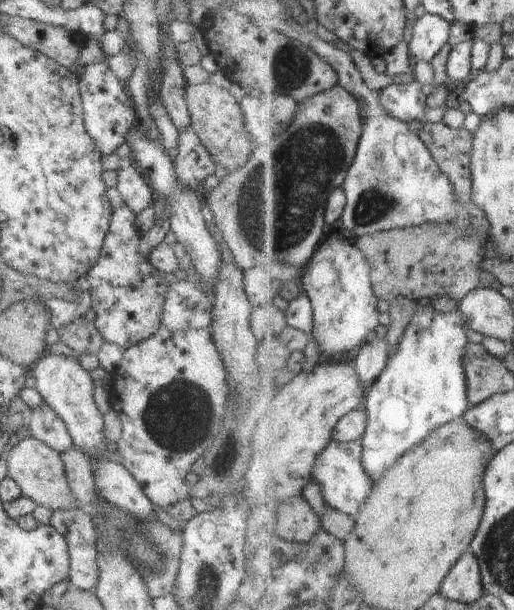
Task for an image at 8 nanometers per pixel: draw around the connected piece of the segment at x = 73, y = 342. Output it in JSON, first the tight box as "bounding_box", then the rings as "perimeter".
{"bounding_box":[57,318,104,355],"perimeter":[[[77,318],[70,325],[60,328],[57,332],[60,341],[68,345],[77,355],[97,355],[104,345],[104,340],[94,327],[94,322],[86,321],[86,319]]]}

